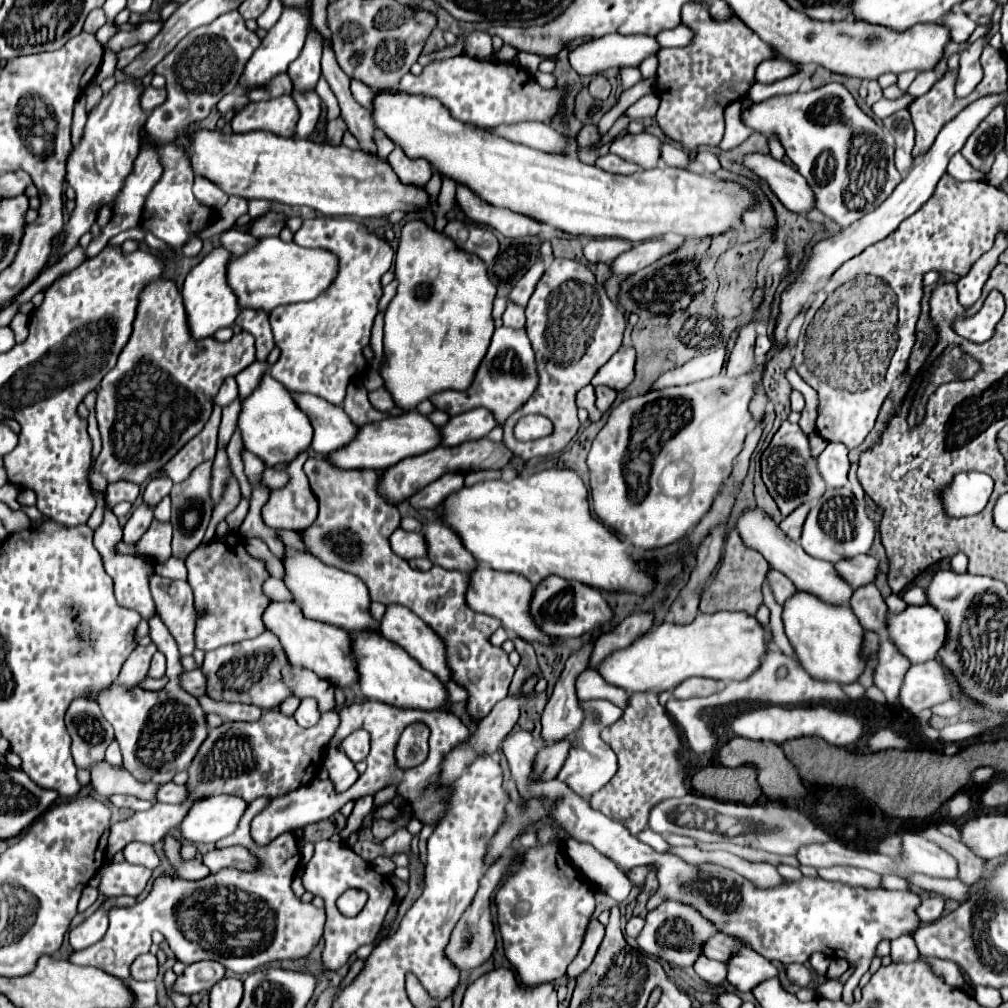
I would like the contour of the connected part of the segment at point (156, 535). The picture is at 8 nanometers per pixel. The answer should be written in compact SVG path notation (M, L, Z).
M153 520L149 530L143 534L143 538L135 546L127 546L125 542L121 542L119 552L131 554L131 556L147 554L155 562L165 562L171 556L171 524Z

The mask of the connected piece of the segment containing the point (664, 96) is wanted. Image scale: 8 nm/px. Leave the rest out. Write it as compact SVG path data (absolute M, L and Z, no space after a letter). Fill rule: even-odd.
M685 4L681 12L681 24L693 32L693 40L683 48L663 48L657 52L657 86L655 94L661 100L657 110L657 124L669 140L675 140L687 152L697 152L699 146L717 146L723 138L723 110L741 98L747 96L755 84L755 68L759 62L775 58L775 52L751 32L737 14L731 12L727 20L711 20L711 14L703 4Z

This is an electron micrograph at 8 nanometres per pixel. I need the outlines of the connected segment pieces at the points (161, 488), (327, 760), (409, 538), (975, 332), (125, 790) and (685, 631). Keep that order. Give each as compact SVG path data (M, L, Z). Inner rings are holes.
M169 477L152 479L143 494L143 500L147 504L156 507L158 503L169 495L173 481Z
M329 748L325 752L323 766L327 768L331 782L335 784L335 792L345 792L359 778L359 774L355 770L355 764L339 748Z
M397 528L391 534L391 548L397 556L411 560L411 558L421 558L427 556L427 544L421 532L405 532Z
M991 290L975 316L957 318L952 328L958 335L971 342L983 343L995 332L995 326L1001 320L1001 316L1003 316L1003 294L999 290Z
M101 760L91 768L91 786L101 798L109 798L113 794L131 794L141 800L155 802L157 784L135 780L125 768L111 768L107 760Z
M715 612L697 614L691 624L675 624L671 620L661 622L657 628L641 634L623 650L615 650L607 656L597 672L605 682L619 686L627 692L663 692L673 690L691 676L713 680L745 680L761 664L767 652L767 630L745 612Z

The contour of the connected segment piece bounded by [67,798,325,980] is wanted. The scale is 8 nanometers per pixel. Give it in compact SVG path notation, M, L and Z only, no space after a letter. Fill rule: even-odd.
M259 798L247 804L237 830L217 842L217 848L241 844L251 852L261 852L263 866L259 872L245 874L225 868L197 882L157 876L149 896L143 902L137 902L131 908L113 908L109 912L109 930L105 936L91 948L71 952L67 960L77 966L95 966L115 978L127 980L131 976L129 966L133 960L149 952L149 938L153 930L161 930L179 962L193 964L201 960L215 960L233 974L253 972L255 968L261 968L273 960L307 956L323 936L325 910L315 908L313 904L303 904L291 892L291 880L301 860L293 832L285 832L265 846L259 846L251 840L249 818L267 806L267 802L269 798ZM217 890L223 890L219 892L219 902L215 902ZM239 892L251 900L233 900Z

